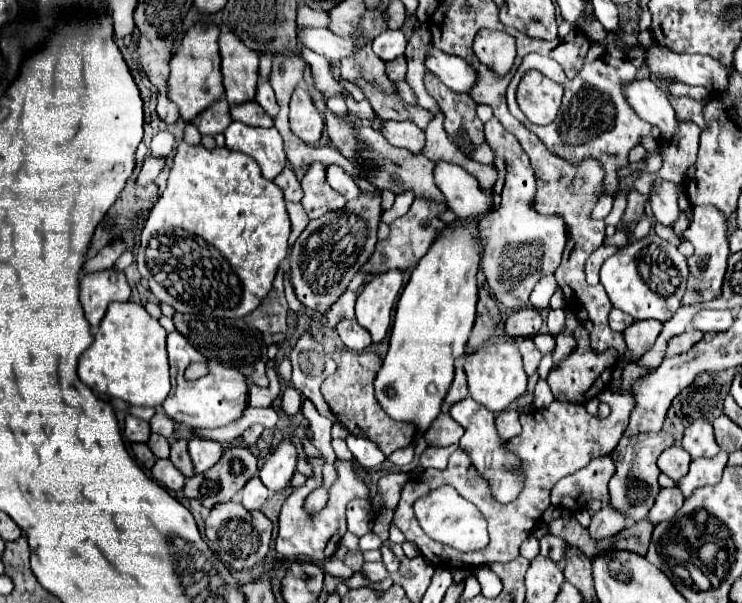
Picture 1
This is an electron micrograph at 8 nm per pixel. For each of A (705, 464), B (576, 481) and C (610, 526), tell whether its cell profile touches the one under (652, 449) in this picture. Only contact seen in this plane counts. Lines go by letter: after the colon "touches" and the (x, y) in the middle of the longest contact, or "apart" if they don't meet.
A: apart
B: touches (607, 484)
C: touches (620, 511)

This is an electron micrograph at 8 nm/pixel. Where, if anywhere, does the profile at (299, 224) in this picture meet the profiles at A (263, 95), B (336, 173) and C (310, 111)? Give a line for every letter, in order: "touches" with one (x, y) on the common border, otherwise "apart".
A: apart
B: apart
C: apart

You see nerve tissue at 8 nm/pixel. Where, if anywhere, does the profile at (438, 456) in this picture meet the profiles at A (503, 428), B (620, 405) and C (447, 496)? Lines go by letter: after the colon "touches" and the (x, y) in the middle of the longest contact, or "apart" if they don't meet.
A: apart
B: touches (447, 462)
C: apart

